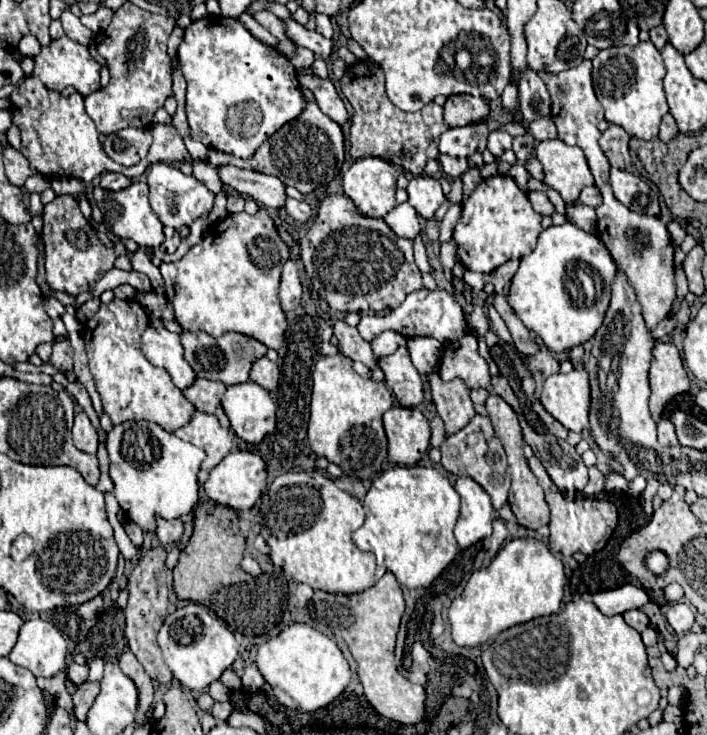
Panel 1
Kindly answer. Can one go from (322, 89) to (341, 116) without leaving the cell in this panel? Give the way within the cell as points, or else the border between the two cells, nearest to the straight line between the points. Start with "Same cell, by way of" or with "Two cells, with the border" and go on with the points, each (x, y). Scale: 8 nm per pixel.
Same cell, by way of (330, 102)

